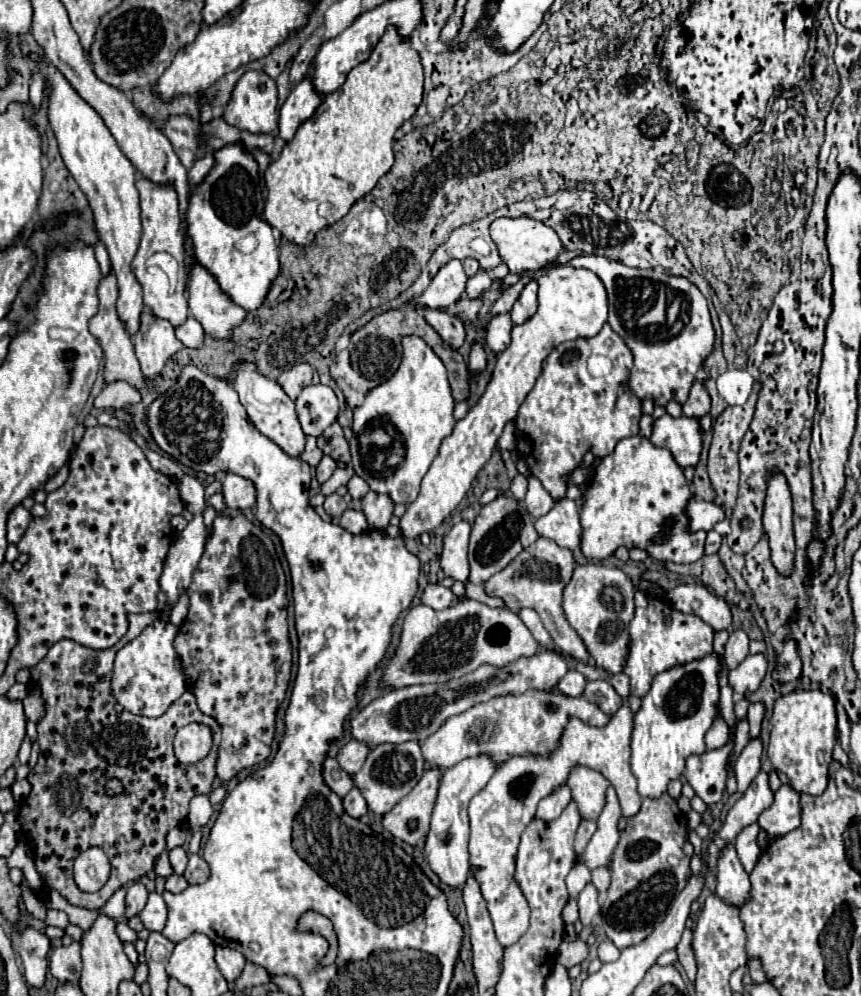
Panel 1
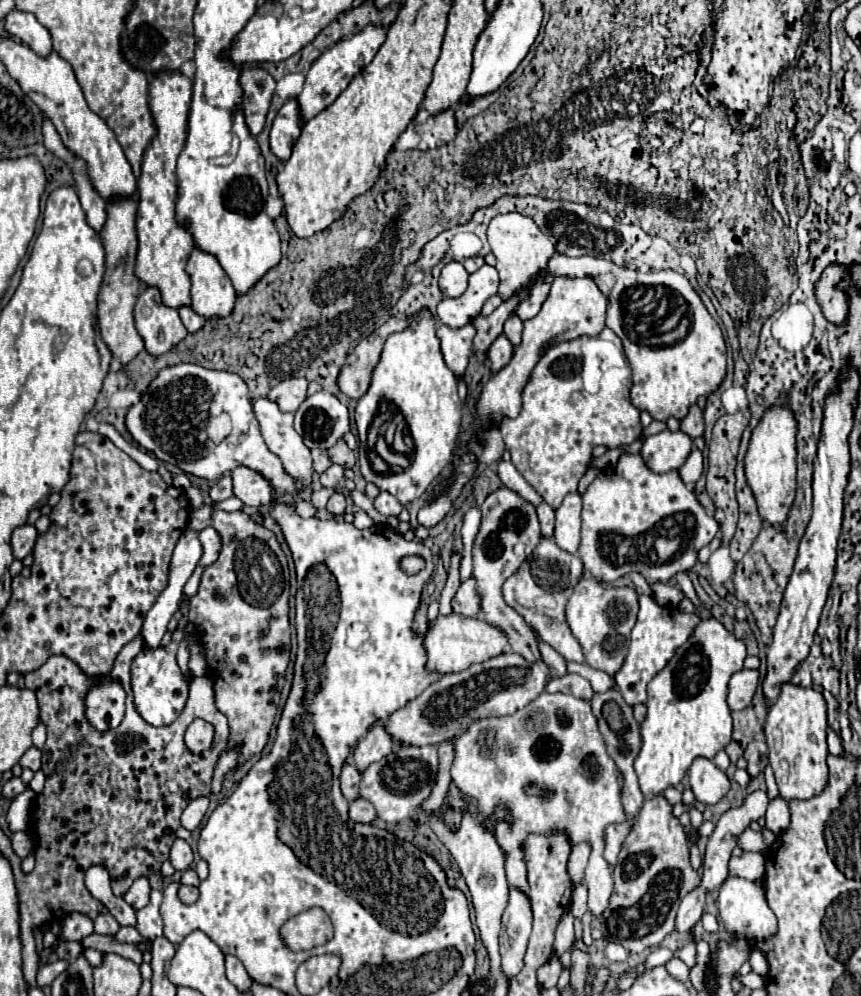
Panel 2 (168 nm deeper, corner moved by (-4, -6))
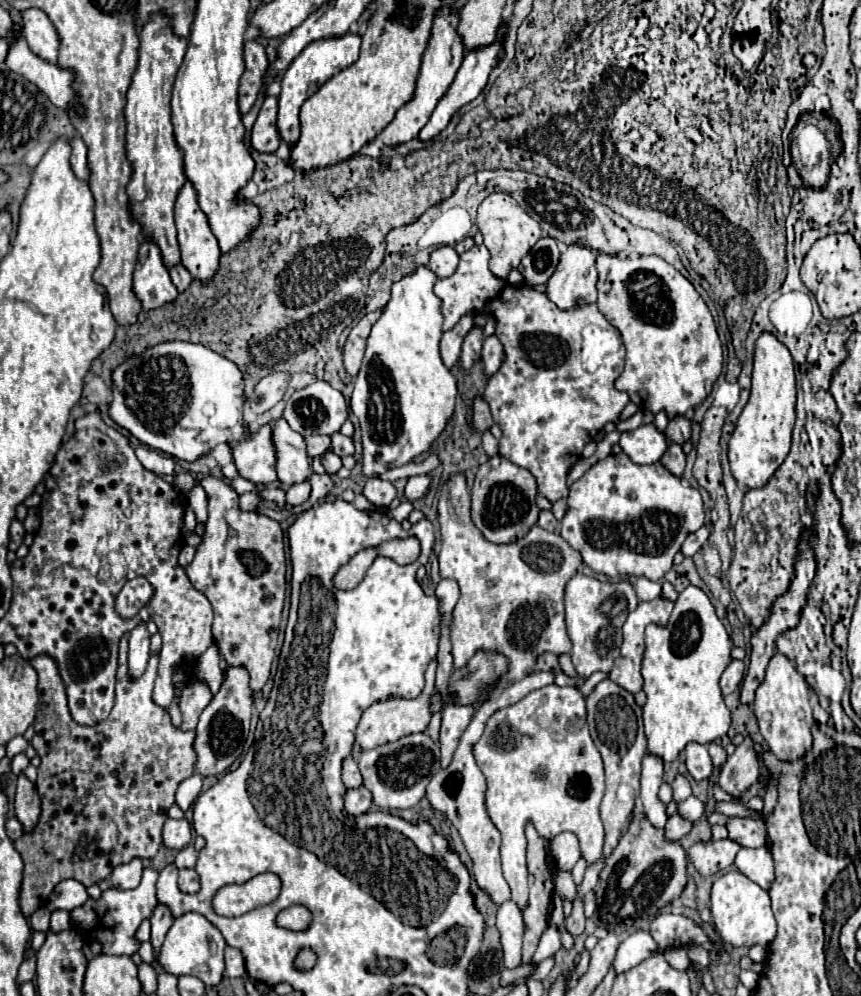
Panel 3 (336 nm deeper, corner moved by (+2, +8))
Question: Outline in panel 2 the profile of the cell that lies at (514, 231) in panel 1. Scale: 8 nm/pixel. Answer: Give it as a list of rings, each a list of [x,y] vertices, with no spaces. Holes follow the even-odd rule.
[[[509,212],[509,214],[499,214],[489,222],[487,228],[487,240],[491,246],[491,252],[497,258],[497,272],[501,276],[501,284],[499,284],[499,296],[501,300],[507,300],[511,296],[515,296],[515,292],[519,292],[521,288],[525,288],[531,278],[547,266],[549,258],[555,252],[555,246],[547,240],[547,236],[537,228],[537,224],[517,212]]]

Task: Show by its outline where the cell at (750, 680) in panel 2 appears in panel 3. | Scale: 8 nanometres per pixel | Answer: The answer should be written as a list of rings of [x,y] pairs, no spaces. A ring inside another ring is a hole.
[[[731,660],[729,666],[725,668],[723,676],[721,676],[721,690],[723,690],[725,696],[731,694],[731,692],[735,692],[739,688],[739,684],[743,680],[743,674],[745,674],[743,660]]]

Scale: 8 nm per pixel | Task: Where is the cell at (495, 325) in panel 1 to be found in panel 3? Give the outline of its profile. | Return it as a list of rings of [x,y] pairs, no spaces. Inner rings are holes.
[[[493,334],[485,340],[483,344],[483,354],[481,354],[481,360],[483,360],[483,366],[485,366],[485,372],[489,376],[493,376],[499,366],[501,366],[501,356],[503,356],[503,344],[499,342],[499,338]]]

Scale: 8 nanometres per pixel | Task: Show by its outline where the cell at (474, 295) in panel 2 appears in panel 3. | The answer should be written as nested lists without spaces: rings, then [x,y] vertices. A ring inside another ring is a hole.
[[[473,246],[471,250],[461,254],[459,266],[453,276],[437,280],[435,294],[437,298],[441,298],[441,314],[445,318],[443,330],[453,328],[461,316],[473,314],[473,310],[491,312],[497,318],[495,334],[499,336],[505,348],[505,362],[497,370],[497,374],[489,378],[483,396],[493,412],[493,420],[503,430],[503,436],[499,440],[499,454],[509,462],[527,468],[537,480],[539,494],[553,502],[561,496],[567,496],[567,472],[581,458],[583,446],[591,442],[607,422],[619,420],[623,408],[629,404],[629,394],[615,388],[615,380],[624,369],[626,351],[621,346],[617,350],[605,352],[601,364],[597,366],[597,372],[585,372],[579,360],[581,328],[587,324],[597,324],[615,330],[599,312],[599,308],[595,304],[585,304],[573,312],[561,312],[553,302],[547,300],[543,292],[497,280],[489,270],[489,258],[491,256],[485,246]]]

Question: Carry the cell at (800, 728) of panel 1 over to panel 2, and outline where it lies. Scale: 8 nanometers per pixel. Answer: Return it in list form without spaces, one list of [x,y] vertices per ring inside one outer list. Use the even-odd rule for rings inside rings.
[[[791,682],[781,686],[777,702],[769,708],[765,722],[765,736],[769,746],[769,764],[775,772],[779,786],[779,796],[783,800],[791,798],[811,798],[823,792],[827,784],[827,706],[823,696],[813,688],[803,688]]]

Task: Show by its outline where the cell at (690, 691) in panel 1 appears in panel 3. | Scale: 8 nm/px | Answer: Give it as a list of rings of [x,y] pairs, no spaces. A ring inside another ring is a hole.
[[[695,586],[685,588],[675,600],[667,628],[649,624],[645,644],[641,674],[645,678],[643,692],[647,694],[643,706],[647,754],[673,762],[689,742],[709,744],[727,734],[731,716],[723,702],[719,678],[731,662],[733,642],[707,594]]]

